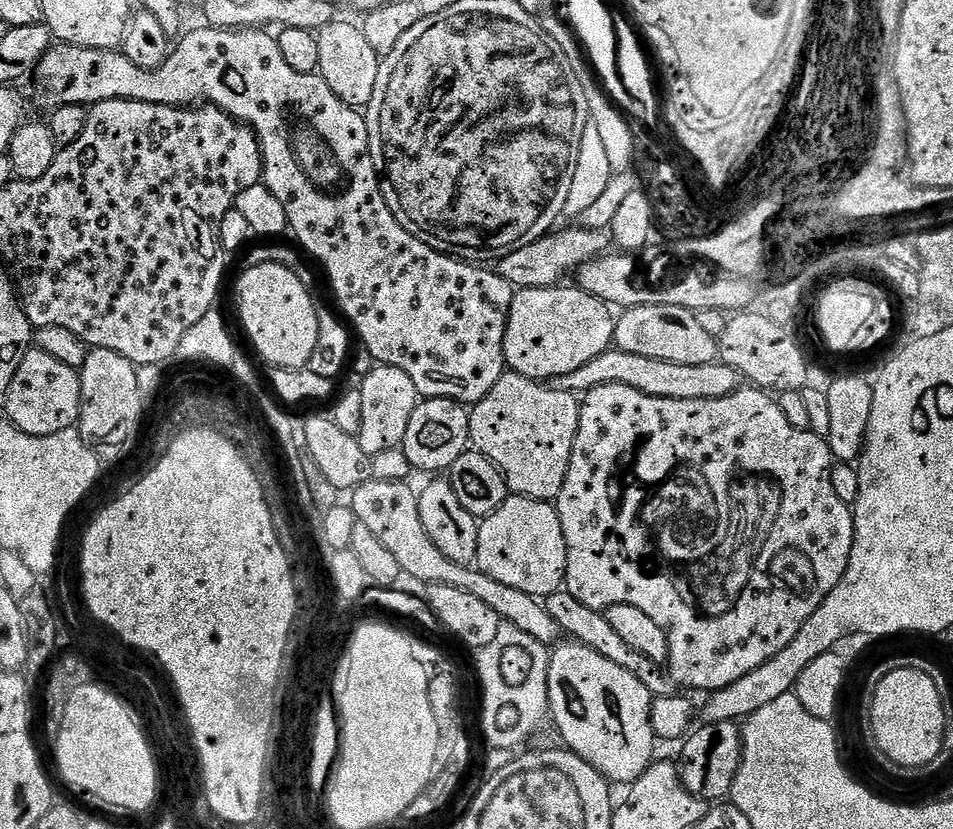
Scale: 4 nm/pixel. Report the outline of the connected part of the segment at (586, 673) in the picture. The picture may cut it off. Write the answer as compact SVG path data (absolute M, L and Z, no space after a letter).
M564 642L551 651L548 663L548 701L551 719L555 720L565 747L589 762L590 766L594 766L609 783L630 786L655 761L654 750L658 747L658 741L653 734L653 699L646 686L643 686L634 674L627 673L622 666L603 658L593 648L575 642Z

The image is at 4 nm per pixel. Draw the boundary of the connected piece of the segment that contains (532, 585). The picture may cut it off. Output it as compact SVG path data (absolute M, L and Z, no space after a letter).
M509 495L508 500L502 502L494 514L483 517L479 525L475 567L482 574L537 598L564 588L566 538L562 534L562 522L558 522L558 514L549 501Z

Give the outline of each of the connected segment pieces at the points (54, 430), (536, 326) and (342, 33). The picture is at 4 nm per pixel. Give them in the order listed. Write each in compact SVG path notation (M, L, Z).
M38 347L28 349L26 358L18 366L14 378L10 382L10 390L6 394L6 402L2 405L7 423L18 430L35 436L58 434L67 428L76 428L80 422L80 403L82 402L82 386L77 369L58 362Z
M568 286L521 288L513 295L504 339L504 363L511 371L531 380L555 382L559 376L578 370L578 366L586 366L590 358L598 358L598 354L613 347L616 335L613 309L577 286L564 287Z
M337 18L331 24L319 29L318 42L319 75L346 102L346 106L357 110L367 109L374 98L374 86L378 82L378 74L382 63L381 57L374 54L370 42L366 42L366 34L359 23L347 24L344 18Z

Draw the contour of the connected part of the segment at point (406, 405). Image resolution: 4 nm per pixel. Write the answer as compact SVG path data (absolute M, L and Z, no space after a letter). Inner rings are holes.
M385 364L372 366L358 385L358 391L362 398L362 430L358 437L362 450L373 457L382 454L382 450L401 447L406 438L406 426L410 426L410 418L414 418L416 405L422 399L414 382L410 382L410 374Z

